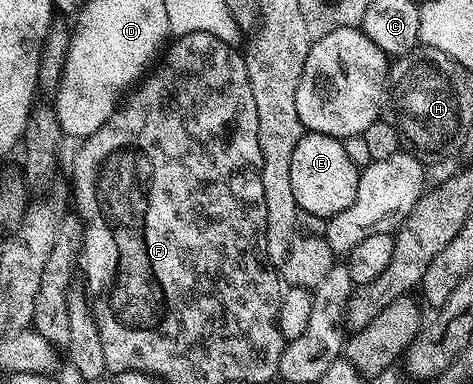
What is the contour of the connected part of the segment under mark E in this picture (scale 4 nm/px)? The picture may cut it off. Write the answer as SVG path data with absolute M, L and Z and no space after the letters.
M305 131L298 146L294 146L294 154L290 157L290 187L294 190L294 202L301 213L327 218L346 210L356 200L359 177L360 169L354 162L350 162L342 140L336 140L326 134Z

